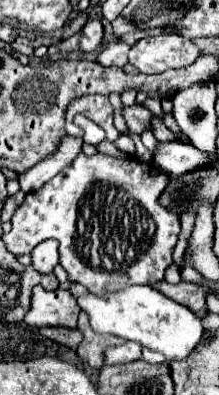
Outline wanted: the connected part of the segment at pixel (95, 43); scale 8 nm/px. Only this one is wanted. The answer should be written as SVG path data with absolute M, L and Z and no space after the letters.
M93 19L85 24L80 38L80 48L82 52L98 52L104 44L104 26L102 20Z

